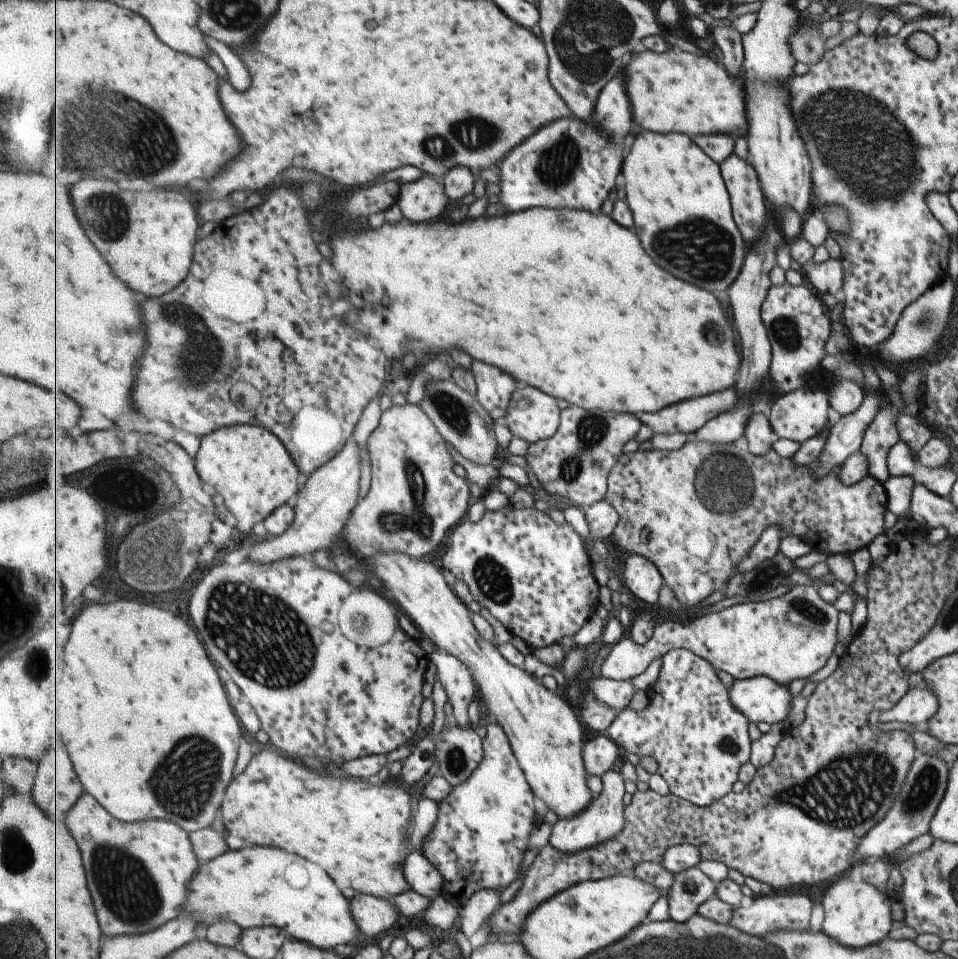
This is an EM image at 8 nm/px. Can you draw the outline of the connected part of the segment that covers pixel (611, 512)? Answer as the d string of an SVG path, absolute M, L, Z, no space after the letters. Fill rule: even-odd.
M603 499L601 502L592 504L585 512L593 542L599 540L603 542L612 541L615 527L621 518L617 508L611 502Z

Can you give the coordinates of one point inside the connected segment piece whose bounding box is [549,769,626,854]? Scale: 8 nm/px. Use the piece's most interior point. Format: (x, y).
(605, 818)

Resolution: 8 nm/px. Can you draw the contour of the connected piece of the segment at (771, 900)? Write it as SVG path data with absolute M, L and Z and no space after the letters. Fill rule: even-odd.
M803 894L757 895L740 907L736 907L731 924L741 932L749 932L753 936L767 936L779 930L809 930L813 902Z

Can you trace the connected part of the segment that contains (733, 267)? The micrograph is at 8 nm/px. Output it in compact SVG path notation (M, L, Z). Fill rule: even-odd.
M644 131L639 134L634 140L630 141L629 150L627 151L626 159L624 160L624 168L622 174L626 179L624 190L628 205L631 206L633 214L635 214L635 228L637 234L641 236L641 242L645 244L645 250L649 252L649 256L653 256L653 260L657 260L657 264L661 264L667 272L673 272L673 276L683 278L691 284L697 284L709 292L719 292L729 289L736 282L740 275L740 270L743 270L745 259L747 258L748 245L741 232L741 228L737 226L737 222L733 214L732 195L729 192L728 185L725 182L724 175L721 172L720 164L713 160L712 157L705 152L699 144L696 143L689 135L685 133L656 133Z

